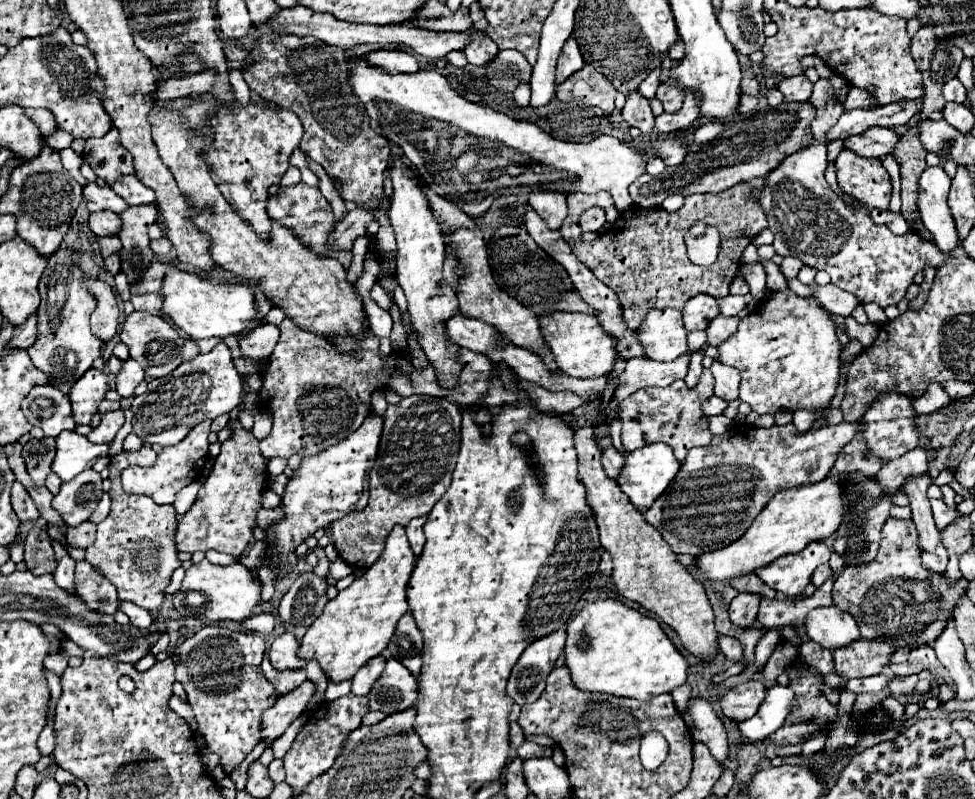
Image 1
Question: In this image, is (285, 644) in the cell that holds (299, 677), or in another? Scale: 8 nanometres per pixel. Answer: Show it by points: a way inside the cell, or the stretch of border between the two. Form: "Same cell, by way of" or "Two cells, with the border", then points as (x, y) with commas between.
Two cells, with the border (267, 656), (270, 660), (270, 663), (272, 664), (272, 667), (274, 667), (275, 670), (305, 670)

